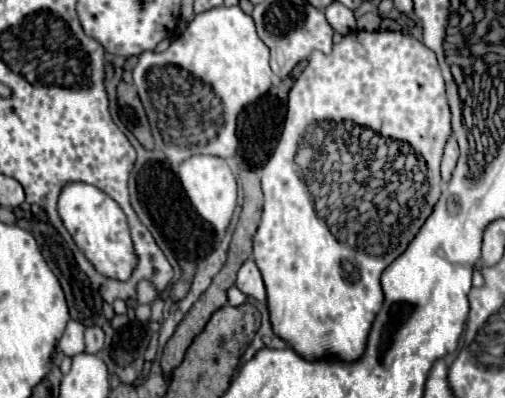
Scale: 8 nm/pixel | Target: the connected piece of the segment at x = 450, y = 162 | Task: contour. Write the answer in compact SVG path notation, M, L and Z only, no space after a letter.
M453 136L447 140L445 144L445 154L443 154L443 160L441 160L441 176L443 176L443 182L447 182L451 178L451 172L457 164L457 158L459 158L459 146L457 146L457 140L453 140Z

